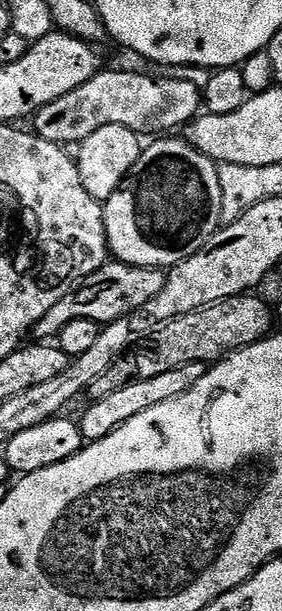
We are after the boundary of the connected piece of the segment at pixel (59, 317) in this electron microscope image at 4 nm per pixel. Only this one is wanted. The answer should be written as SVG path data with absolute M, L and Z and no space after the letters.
M107 262L103 268L82 281L73 292L64 294L64 298L60 298L60 302L56 302L56 306L52 306L52 310L48 310L44 318L40 318L33 335L42 342L53 341L58 332L64 330L68 322L76 322L76 318L88 318L97 324L108 325L113 320L140 310L144 302L152 302L152 298L156 298L156 294L160 294L160 290L166 285L166 278L167 273L161 268Z

